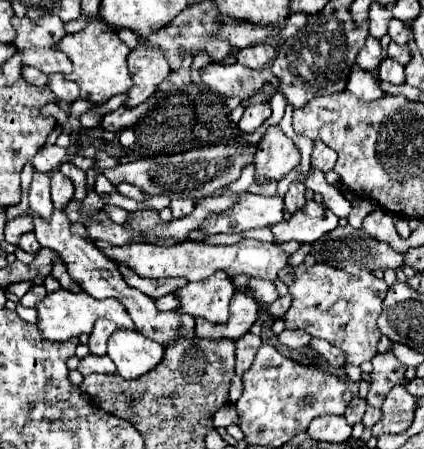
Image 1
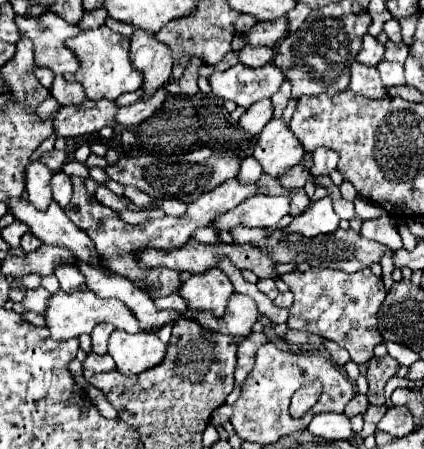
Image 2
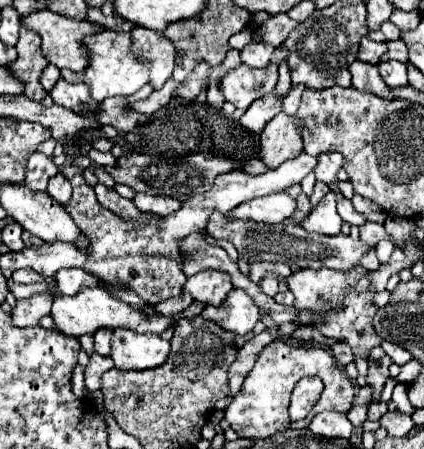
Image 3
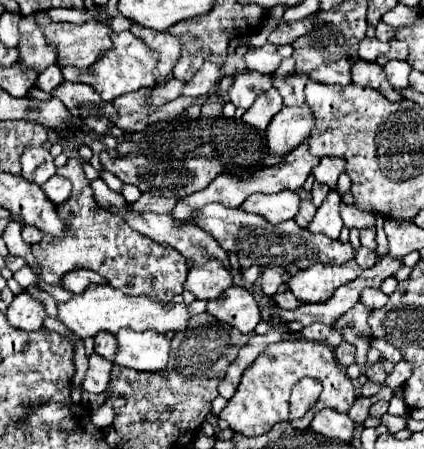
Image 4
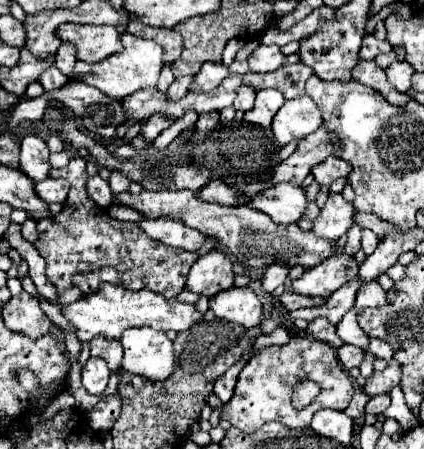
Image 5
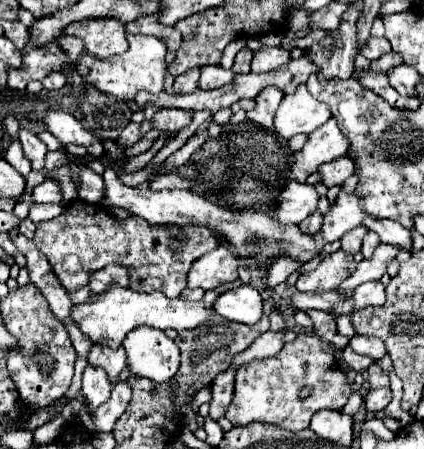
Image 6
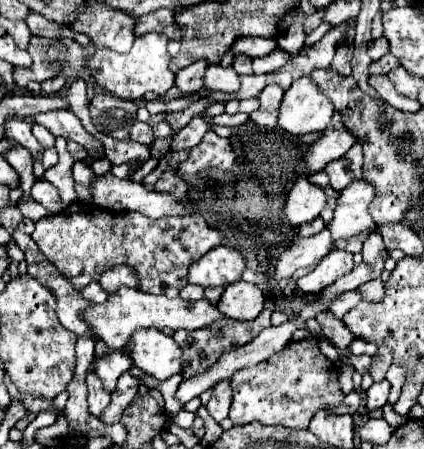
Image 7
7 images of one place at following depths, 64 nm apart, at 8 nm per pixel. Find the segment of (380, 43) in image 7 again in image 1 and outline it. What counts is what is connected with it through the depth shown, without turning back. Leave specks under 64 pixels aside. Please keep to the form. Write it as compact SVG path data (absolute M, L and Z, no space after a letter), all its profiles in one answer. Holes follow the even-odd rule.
M368 36L362 52L356 58L356 64L362 70L376 70L380 62L382 62L382 46L380 46L380 40Z

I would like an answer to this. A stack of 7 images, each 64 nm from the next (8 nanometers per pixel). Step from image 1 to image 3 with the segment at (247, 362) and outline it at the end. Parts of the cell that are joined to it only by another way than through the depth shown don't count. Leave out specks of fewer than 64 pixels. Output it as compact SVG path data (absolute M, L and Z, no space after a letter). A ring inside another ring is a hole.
M264 330L262 334L252 336L252 338L240 348L234 364L232 364L230 370L228 370L228 388L230 388L230 394L228 394L228 396L236 396L236 394L240 392L240 386L242 386L242 382L244 382L244 376L252 370L252 366L254 366L254 362L256 362L256 358L258 358L258 352L260 352L264 346L268 346L272 340L274 340L272 334L270 334L268 330Z

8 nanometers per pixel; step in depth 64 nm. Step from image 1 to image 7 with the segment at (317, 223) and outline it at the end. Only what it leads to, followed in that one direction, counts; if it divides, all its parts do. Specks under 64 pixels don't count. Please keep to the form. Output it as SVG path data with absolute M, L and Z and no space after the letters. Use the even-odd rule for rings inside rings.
M356 180L344 192L340 192L334 218L328 224L332 238L346 238L360 232L372 232L376 222L368 212L368 204L376 196L376 188L366 180Z

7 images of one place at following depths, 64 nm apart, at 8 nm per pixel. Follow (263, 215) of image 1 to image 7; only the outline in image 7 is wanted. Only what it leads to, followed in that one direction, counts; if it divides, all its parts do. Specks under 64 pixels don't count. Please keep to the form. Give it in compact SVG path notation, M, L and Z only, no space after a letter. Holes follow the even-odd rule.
M302 178L292 186L284 212L292 226L300 226L304 222L318 218L320 212L326 208L326 204L328 204L328 196L324 188Z

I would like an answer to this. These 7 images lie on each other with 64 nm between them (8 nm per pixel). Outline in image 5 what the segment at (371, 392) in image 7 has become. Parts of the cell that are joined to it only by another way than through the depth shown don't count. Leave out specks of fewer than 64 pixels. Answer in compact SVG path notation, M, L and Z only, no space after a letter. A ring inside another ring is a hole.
M376 394L366 404L366 414L382 414L390 406L390 394Z

